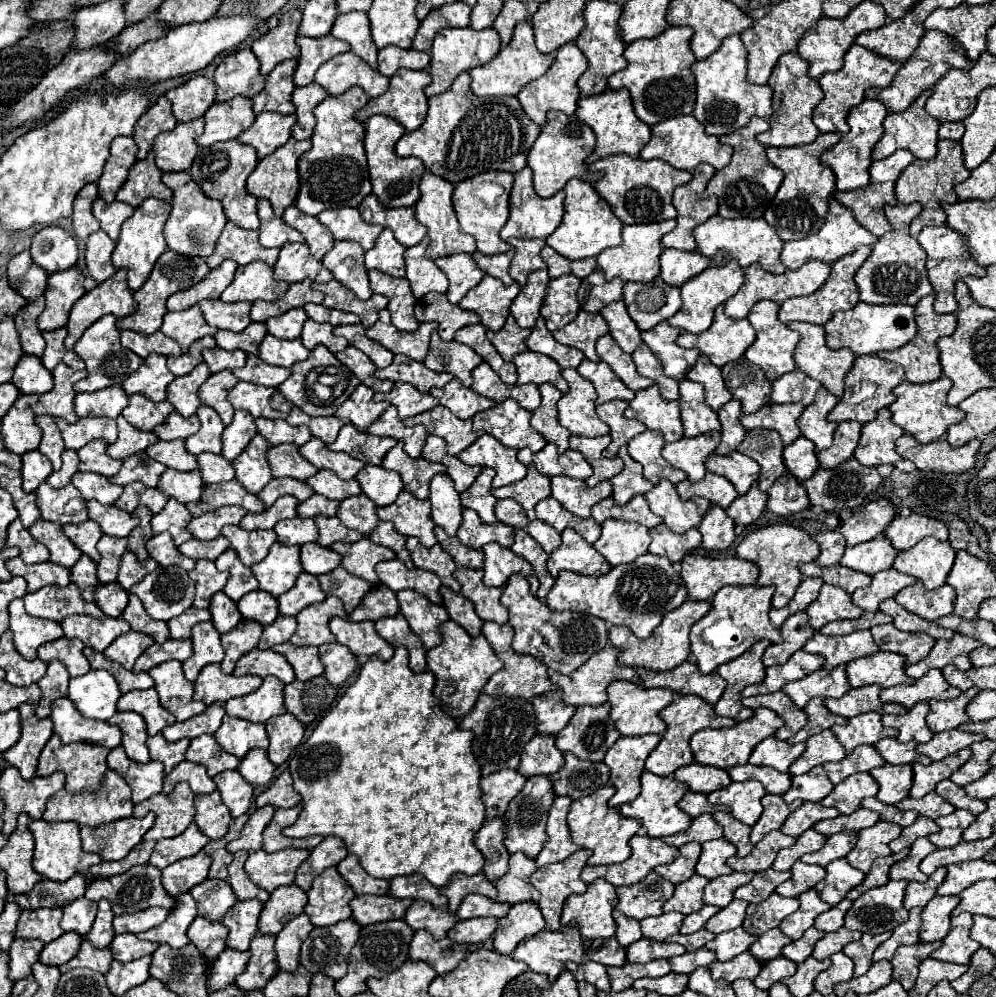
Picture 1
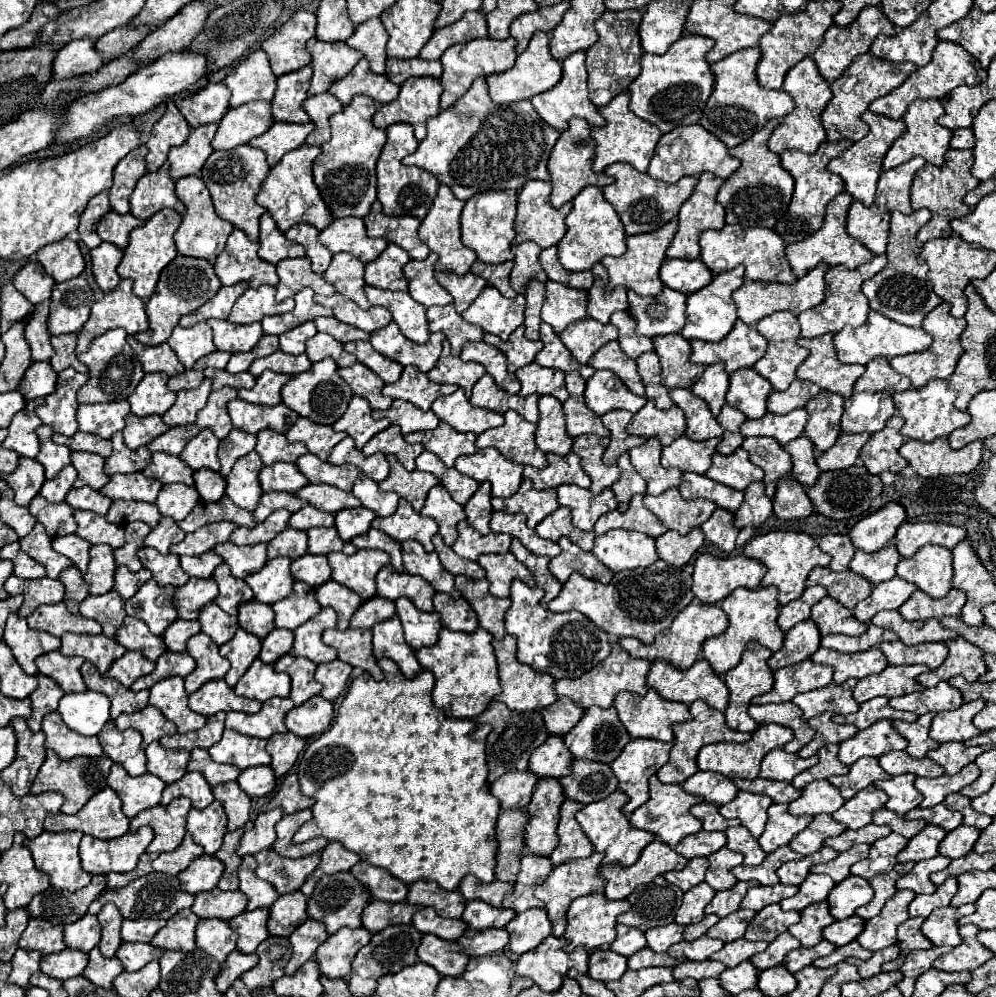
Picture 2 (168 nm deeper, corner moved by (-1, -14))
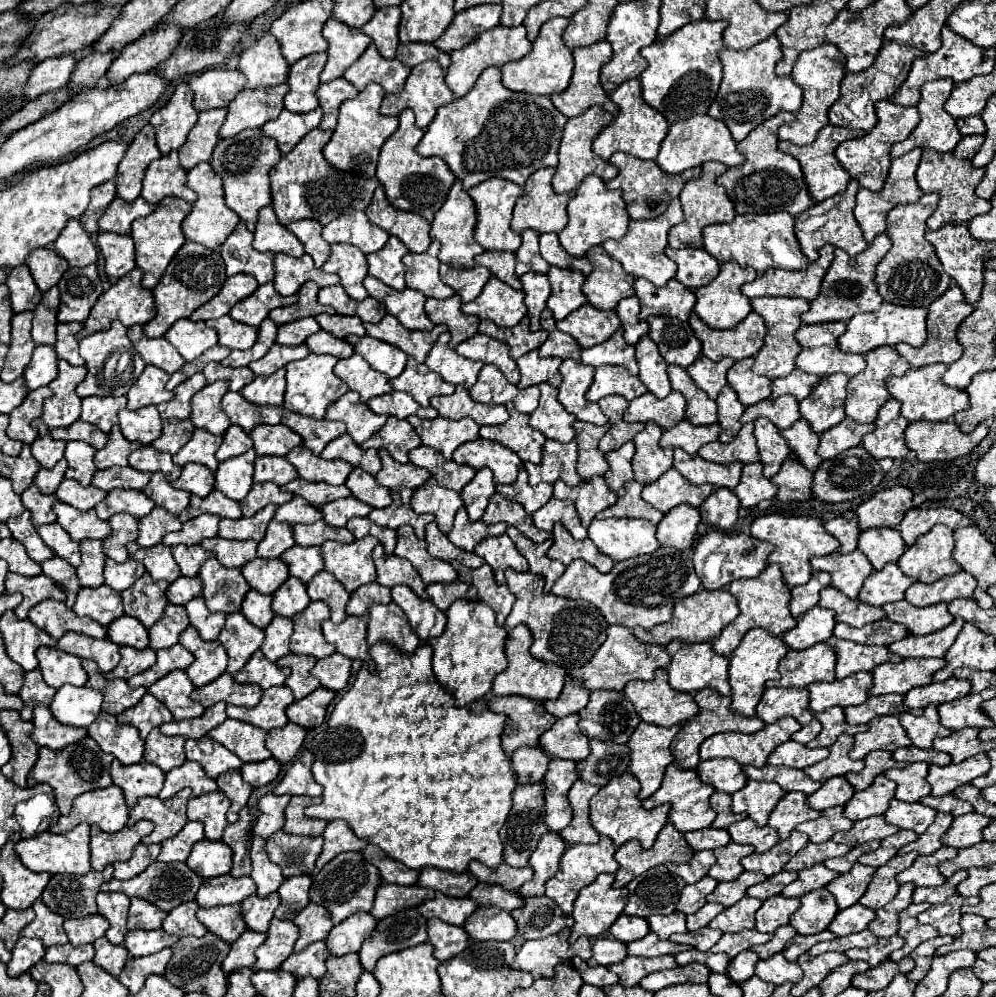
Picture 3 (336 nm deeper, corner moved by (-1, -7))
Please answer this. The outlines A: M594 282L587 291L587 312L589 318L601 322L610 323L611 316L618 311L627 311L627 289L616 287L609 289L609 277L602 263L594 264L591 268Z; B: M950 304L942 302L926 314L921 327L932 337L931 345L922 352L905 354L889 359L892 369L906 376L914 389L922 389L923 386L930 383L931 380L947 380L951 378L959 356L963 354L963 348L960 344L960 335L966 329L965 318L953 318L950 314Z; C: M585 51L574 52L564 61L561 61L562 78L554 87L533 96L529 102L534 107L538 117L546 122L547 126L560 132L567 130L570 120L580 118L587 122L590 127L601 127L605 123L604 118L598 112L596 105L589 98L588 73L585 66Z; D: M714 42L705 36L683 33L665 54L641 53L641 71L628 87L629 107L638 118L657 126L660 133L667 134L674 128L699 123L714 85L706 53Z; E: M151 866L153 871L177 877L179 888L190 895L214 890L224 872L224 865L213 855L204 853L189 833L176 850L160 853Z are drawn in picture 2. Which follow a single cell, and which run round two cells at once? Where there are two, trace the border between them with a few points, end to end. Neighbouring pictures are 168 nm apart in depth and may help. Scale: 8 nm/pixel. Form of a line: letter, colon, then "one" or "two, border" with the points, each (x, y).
A: one
B: one
C: one
D: one
E: two, border (204, 854), (196, 857), (177, 876)

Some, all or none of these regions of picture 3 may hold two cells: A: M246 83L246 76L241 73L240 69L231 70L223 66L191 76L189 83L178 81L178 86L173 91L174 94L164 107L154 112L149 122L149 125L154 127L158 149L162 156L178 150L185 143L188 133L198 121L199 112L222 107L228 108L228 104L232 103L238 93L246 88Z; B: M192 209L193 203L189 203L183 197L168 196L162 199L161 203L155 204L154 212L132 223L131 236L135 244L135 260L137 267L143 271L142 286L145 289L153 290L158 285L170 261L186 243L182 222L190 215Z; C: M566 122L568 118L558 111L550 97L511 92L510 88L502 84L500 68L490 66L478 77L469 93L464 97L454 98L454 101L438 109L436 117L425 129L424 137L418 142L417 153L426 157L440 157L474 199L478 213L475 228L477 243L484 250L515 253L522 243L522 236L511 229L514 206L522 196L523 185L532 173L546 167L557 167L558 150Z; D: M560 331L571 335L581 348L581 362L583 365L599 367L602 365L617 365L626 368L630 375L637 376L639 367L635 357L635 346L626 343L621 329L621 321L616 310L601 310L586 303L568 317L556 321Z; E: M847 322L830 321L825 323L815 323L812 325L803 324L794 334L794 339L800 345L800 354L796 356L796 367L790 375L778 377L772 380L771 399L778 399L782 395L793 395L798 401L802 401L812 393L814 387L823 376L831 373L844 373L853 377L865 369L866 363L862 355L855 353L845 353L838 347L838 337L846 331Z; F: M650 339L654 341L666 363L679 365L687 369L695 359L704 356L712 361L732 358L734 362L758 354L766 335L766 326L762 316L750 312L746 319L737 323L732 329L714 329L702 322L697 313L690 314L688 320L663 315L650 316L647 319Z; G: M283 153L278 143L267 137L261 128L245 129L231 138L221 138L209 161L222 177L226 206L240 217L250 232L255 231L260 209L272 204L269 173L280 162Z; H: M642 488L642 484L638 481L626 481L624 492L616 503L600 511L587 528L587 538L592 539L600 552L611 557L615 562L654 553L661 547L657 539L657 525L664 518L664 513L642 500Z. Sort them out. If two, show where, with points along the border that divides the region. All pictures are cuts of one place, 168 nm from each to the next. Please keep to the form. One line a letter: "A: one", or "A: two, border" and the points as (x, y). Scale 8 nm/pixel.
A: two, border (188, 83), (193, 95), (193, 105), (199, 111)
B: one
C: two, border (522, 186), (507, 178), (495, 176), (482, 180), (466, 189)
D: two, border (620, 328), (602, 342), (581, 348)
E: two, border (796, 367), (816, 374), (820, 378)
F: two, border (687, 320), (700, 342), (701, 355)
G: one
H: two, border (594, 518), (638, 517), (645, 518), (656, 525)

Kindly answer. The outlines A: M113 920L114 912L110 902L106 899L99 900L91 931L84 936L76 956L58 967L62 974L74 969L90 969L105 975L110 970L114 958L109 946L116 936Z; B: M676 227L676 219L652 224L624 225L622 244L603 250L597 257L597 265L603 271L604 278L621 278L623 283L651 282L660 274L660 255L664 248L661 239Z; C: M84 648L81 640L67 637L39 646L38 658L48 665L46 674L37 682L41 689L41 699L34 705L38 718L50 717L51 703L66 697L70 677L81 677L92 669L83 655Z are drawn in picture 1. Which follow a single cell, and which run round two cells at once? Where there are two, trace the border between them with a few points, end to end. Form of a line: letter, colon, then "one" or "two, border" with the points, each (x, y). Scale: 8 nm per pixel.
A: two, border (84, 939), (87, 939), (97, 947), (108, 947)
B: one
C: two, border (47, 662), (57, 659), (70, 676)

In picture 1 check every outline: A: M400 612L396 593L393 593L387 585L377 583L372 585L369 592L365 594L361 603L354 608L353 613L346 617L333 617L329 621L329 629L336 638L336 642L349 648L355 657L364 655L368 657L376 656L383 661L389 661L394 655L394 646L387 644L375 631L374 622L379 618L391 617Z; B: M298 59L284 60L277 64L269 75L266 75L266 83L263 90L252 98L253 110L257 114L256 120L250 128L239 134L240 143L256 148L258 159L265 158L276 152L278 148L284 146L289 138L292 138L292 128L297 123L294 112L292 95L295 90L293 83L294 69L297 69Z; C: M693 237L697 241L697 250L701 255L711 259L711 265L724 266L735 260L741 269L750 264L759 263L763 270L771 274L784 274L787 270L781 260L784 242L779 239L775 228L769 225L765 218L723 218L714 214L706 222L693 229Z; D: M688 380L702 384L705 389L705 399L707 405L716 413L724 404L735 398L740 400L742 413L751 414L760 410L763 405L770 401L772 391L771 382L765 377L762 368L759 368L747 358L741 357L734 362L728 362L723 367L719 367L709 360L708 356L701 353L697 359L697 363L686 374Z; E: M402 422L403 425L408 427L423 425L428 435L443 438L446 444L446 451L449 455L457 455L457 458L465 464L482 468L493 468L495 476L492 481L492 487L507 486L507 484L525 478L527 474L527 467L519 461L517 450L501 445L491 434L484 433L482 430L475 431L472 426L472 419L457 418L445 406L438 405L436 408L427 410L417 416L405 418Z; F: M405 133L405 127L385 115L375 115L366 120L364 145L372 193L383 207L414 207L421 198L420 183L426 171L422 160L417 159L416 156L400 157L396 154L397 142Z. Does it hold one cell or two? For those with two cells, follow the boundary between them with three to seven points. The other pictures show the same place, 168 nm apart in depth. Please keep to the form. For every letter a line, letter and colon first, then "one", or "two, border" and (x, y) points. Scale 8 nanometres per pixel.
A: two, border (346, 616), (355, 621), (368, 619), (373, 622)
B: two, border (293, 113), (283, 114), (278, 111), (268, 110), (261, 111), (257, 115)
C: one
D: two, border (721, 367), (724, 385), (733, 397)
E: two, border (484, 433), (470, 444), (456, 454)
F: one

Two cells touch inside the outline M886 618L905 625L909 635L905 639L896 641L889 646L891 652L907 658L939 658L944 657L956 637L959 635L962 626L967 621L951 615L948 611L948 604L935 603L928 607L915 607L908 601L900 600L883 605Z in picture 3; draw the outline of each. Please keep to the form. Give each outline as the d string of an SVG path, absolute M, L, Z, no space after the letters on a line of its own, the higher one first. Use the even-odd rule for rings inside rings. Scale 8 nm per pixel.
M900 600L883 605L886 618L905 625L909 634L929 635L948 627L954 616L948 611L948 604L935 603L928 607L915 607L908 601Z
M955 617L948 627L940 631L922 636L909 634L905 639L892 643L889 649L903 659L944 657L965 623L964 619Z

